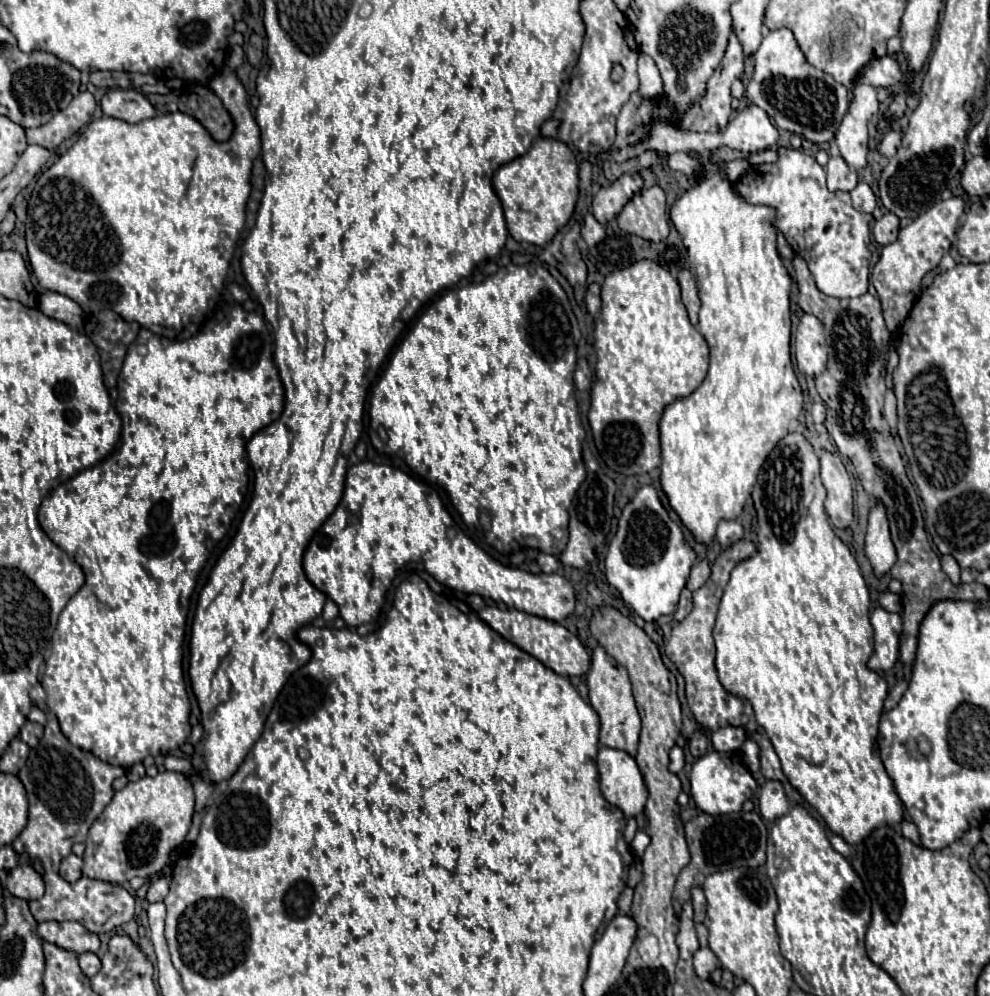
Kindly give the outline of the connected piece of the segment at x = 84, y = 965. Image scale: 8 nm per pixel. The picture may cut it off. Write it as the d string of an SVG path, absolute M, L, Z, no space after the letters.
M83 952L83 954L79 956L79 966L81 966L83 974L91 978L91 976L95 976L95 974L99 972L101 960L99 960L99 956L93 954L93 952Z

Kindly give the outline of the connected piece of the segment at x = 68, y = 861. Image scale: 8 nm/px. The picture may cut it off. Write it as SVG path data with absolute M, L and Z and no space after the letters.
M69 854L63 862L61 862L61 876L67 880L67 882L77 882L81 878L81 866L83 866L83 860L75 854Z

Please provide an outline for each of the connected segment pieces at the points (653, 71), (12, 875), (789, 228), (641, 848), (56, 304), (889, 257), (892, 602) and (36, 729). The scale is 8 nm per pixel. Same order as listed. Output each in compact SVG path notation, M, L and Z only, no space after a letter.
M639 56L639 94L643 98L659 98L663 94L663 82L651 56Z
M17 866L7 876L7 890L23 900L37 900L43 896L43 878L31 866Z
M779 148L777 162L751 166L735 188L751 204L767 204L777 210L777 228L795 254L805 258L821 292L837 298L853 298L867 292L871 216L857 212L847 192L827 190L825 168L813 156L793 148Z
M637 832L637 836L633 838L633 842L631 842L631 850L633 850L633 854L635 854L635 858L637 860L641 860L641 856L643 856L643 852L645 852L645 848L647 848L647 844L649 844L649 836L645 834L645 832Z
M43 292L39 296L39 310L45 312L49 318L65 322L71 328L79 328L83 322L81 306L59 292Z
M961 198L937 202L925 214L915 218L909 226L901 228L897 240L883 248L879 262L875 264L875 268L871 272L871 282L873 282L877 296L883 304L883 316L885 316L889 332L899 330L899 326L903 324L903 320L911 312L915 296L919 294L921 278L939 264L941 256L945 256L949 252L961 214L963 214L963 200Z
M883 592L881 598L879 598L879 604L887 610L887 612L901 612L901 598L897 594L891 594L891 592Z
M27 720L27 722L21 726L19 738L25 740L31 748L35 748L35 746L39 744L41 736L43 736L43 726L41 726L41 724L37 724L37 722L29 722L29 720Z

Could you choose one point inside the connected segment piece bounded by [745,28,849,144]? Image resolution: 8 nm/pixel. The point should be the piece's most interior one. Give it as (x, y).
(799, 98)

